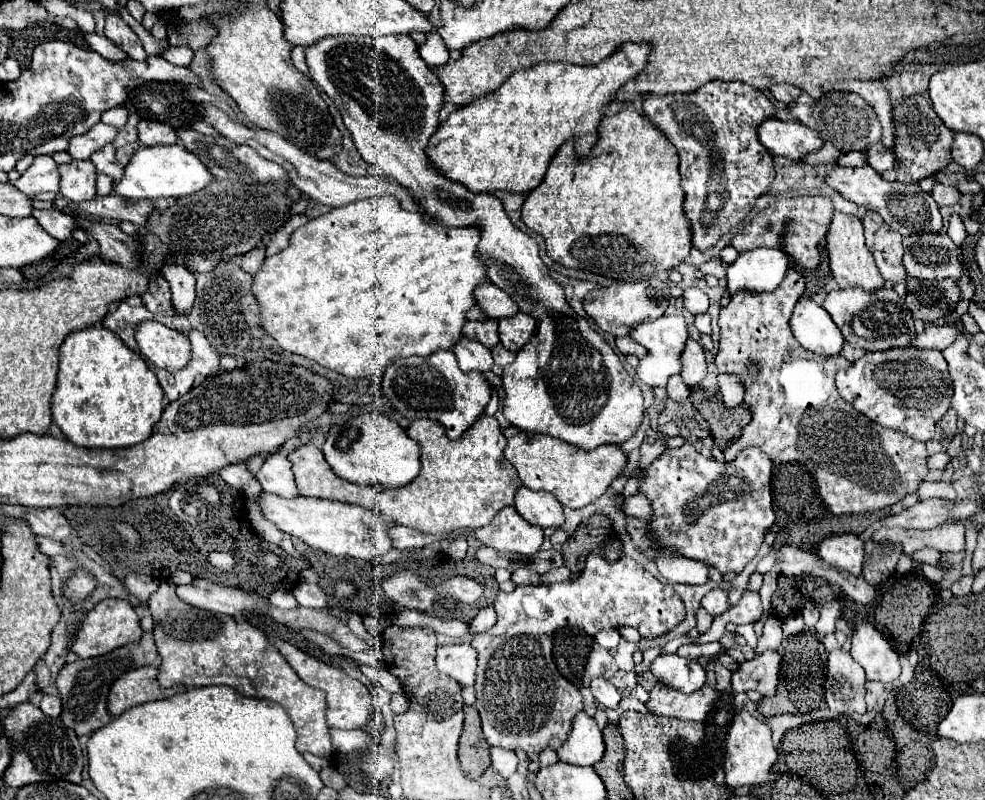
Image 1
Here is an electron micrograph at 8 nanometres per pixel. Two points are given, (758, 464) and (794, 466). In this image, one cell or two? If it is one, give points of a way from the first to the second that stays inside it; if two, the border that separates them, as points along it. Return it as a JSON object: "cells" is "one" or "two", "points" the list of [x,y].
{"cells":"two","points":[[731,462],[738,456],[738,453],[741,453],[748,447],[759,447],[764,453],[767,453],[773,463],[771,493]]}

